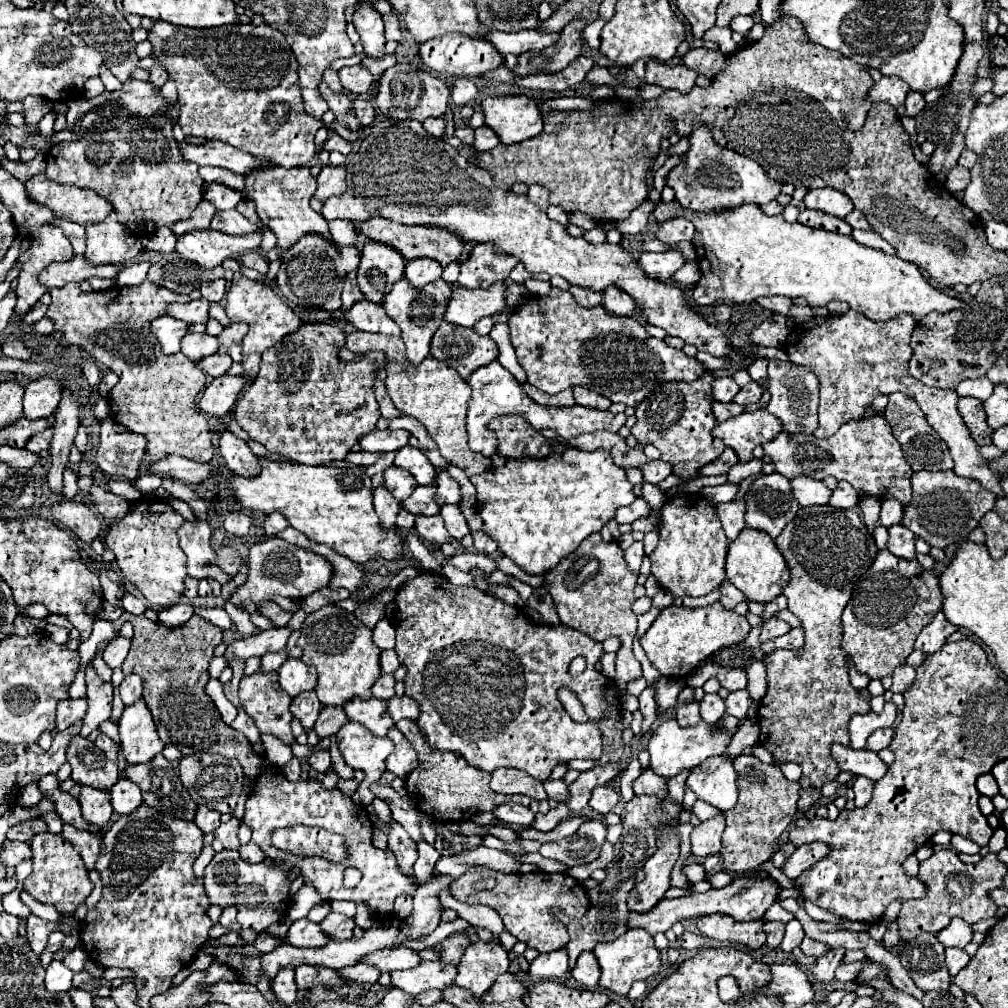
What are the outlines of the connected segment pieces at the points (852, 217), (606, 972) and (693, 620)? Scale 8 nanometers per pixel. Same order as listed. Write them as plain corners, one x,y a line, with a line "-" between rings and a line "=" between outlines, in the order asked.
852,210
844,220
846,220
852,228
862,228
862,230
868,230
868,228
870,228
870,224
866,222
866,218
864,218
858,210
=
630,928
626,934
622,934
620,938
612,940
612,942
596,944
594,954
596,954
598,964
602,968
602,976
600,976
598,984
606,990
616,992
616,994
628,994
632,982
646,980
648,976
656,974
662,966
660,950
654,946
652,936
642,928
=
720,602
706,608
682,608
668,606
660,612
660,616
652,622
648,632
640,638
640,644
652,662
652,666
668,676
668,678
688,678
690,672
718,650
738,644
750,632
750,624
746,616
736,614
734,610
726,610

